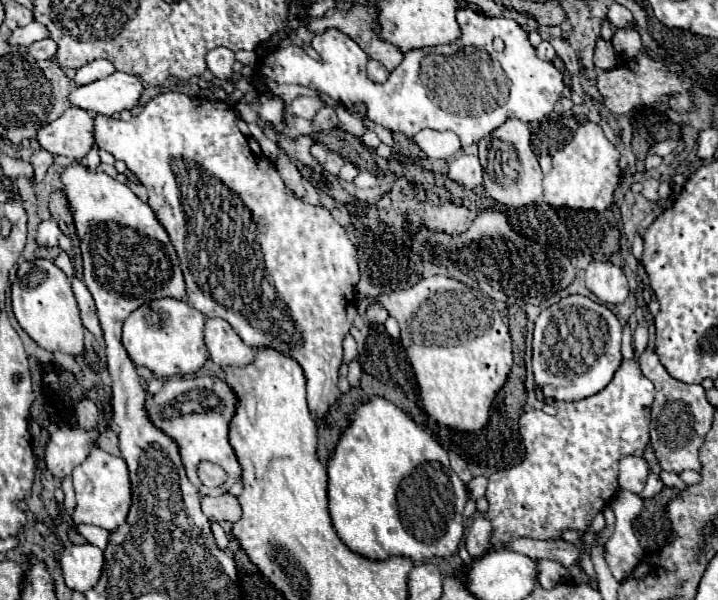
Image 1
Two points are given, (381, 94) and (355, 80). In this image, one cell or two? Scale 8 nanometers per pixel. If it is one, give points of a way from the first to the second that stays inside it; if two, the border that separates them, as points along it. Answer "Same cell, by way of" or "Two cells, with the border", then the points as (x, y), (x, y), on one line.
Same cell, by way of (368, 91)

